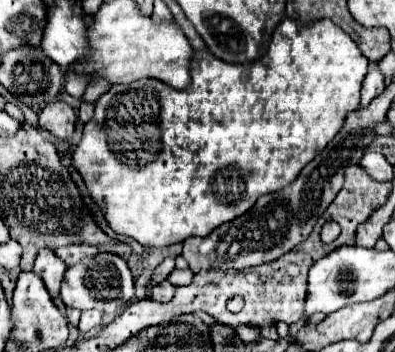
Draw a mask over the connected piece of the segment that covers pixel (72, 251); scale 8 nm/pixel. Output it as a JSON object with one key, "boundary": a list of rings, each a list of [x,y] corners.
{"boundary":[[[68,245],[68,247],[56,249],[54,253],[66,263],[66,267],[72,267],[72,265],[76,265],[78,261],[82,261],[86,257],[94,257],[98,253],[98,249],[90,247],[90,245]]]}

